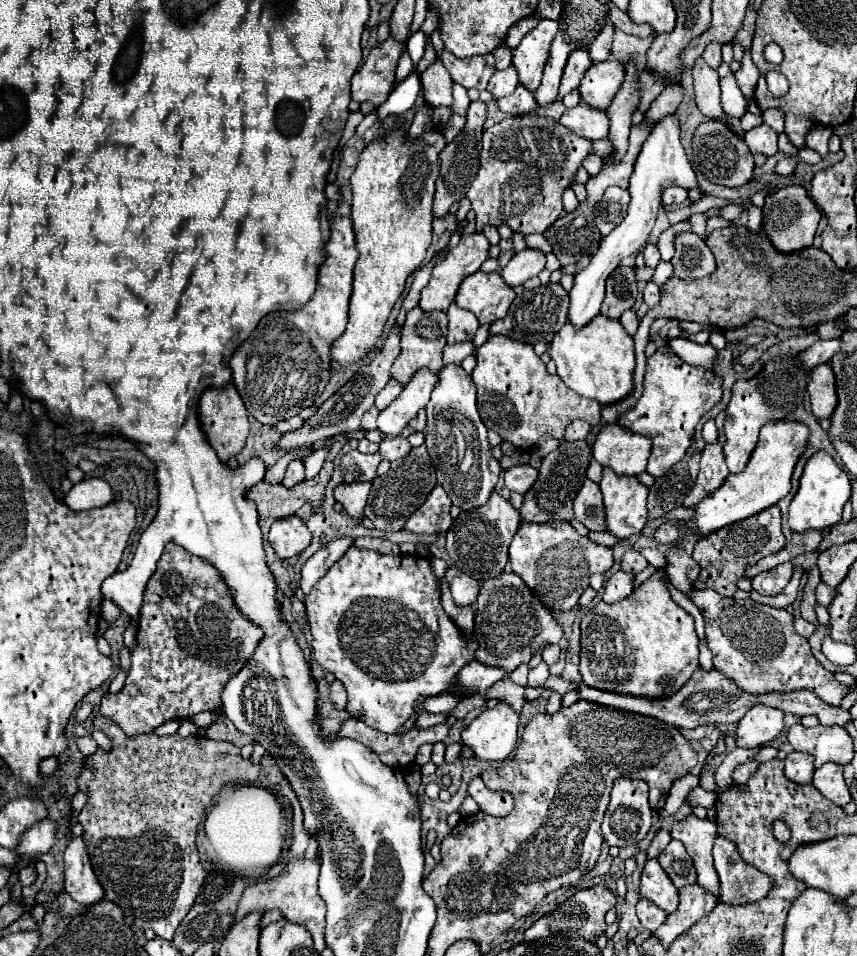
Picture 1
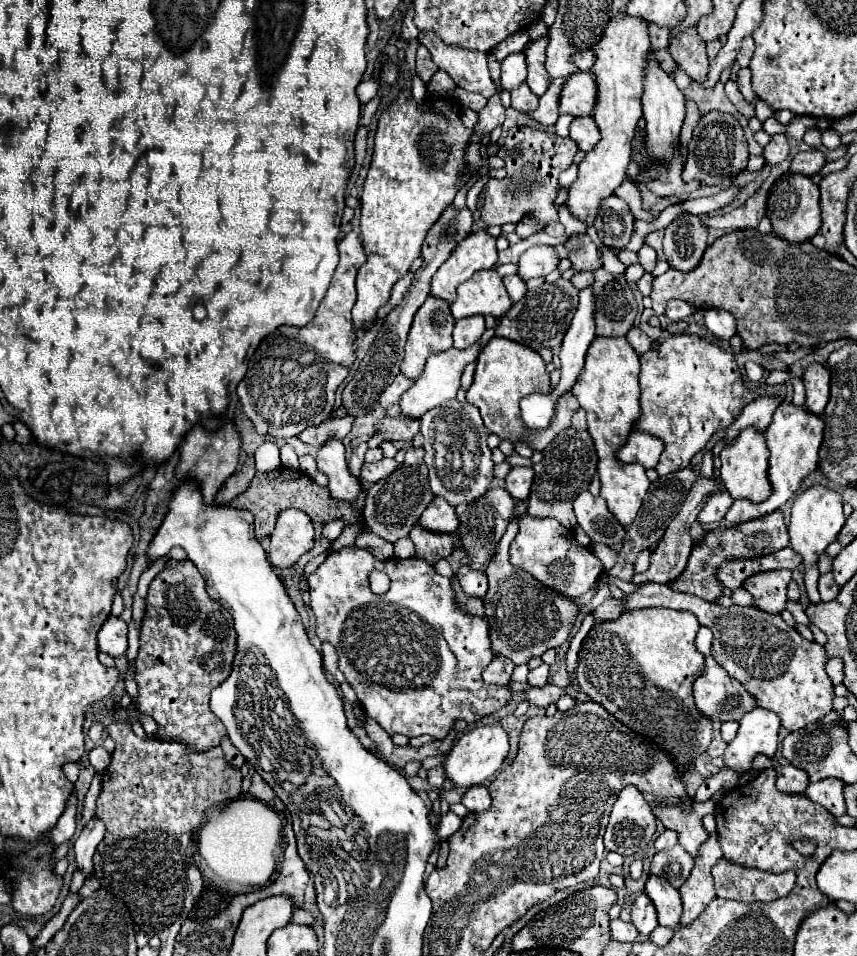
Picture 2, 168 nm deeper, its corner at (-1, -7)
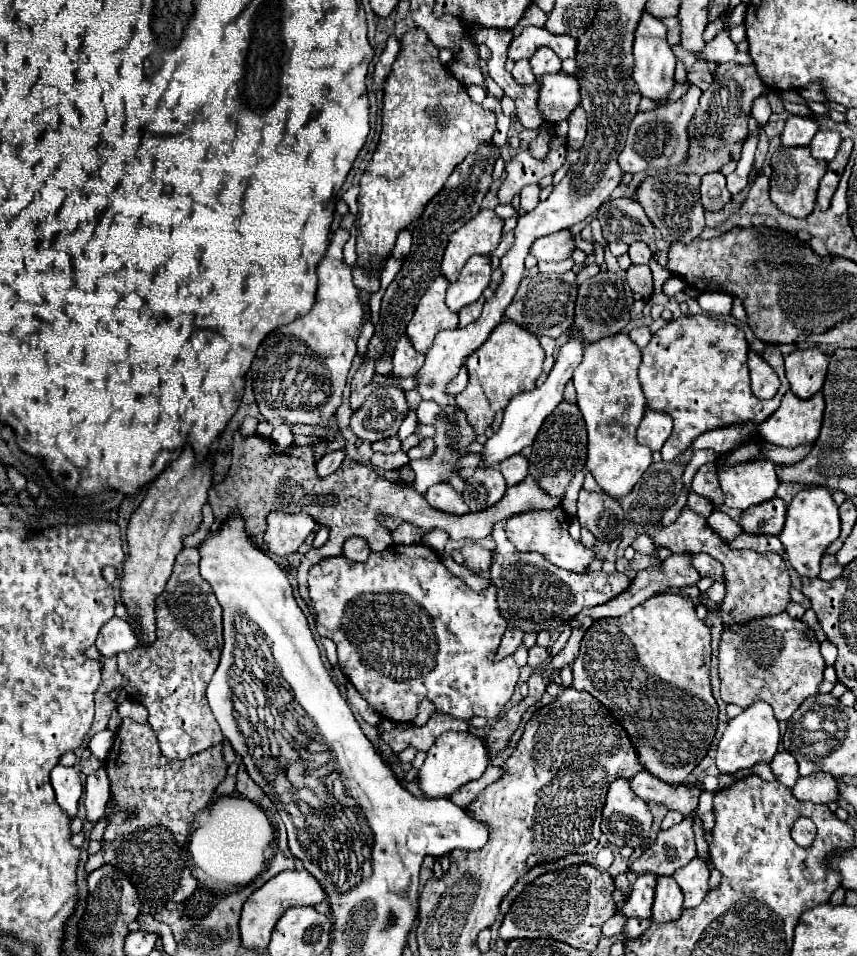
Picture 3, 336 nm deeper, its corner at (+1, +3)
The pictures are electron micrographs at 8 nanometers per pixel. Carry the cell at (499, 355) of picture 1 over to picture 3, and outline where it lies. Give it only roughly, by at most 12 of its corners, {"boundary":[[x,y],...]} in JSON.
{"boundary":[[502,321],[464,365],[456,395],[482,435],[496,411],[534,389],[538,337]]}

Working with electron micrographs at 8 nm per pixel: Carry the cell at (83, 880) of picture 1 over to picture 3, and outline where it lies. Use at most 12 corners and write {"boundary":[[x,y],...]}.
{"boundary":[[106,767],[86,779],[86,811],[96,823],[110,799]]}

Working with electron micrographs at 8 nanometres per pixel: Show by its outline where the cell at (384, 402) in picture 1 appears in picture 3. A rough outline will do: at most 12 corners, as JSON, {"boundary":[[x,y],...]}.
{"boundary":[[406,335],[396,343],[394,377],[410,377],[424,365]]}

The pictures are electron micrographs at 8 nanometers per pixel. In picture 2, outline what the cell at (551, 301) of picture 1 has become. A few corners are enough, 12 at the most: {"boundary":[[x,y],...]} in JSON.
{"boundary":[[570,281],[544,283],[494,333],[534,351],[562,343],[576,307]]}

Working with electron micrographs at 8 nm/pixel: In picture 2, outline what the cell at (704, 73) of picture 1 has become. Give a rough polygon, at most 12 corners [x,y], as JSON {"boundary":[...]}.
{"boundary":[[696,29],[670,43],[672,59],[698,85],[708,79],[706,45]]}

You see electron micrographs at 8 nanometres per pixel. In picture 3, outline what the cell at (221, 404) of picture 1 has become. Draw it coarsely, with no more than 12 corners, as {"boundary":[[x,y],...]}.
{"boundary":[[184,447],[128,523],[122,603],[138,647],[202,523],[212,465]]}

